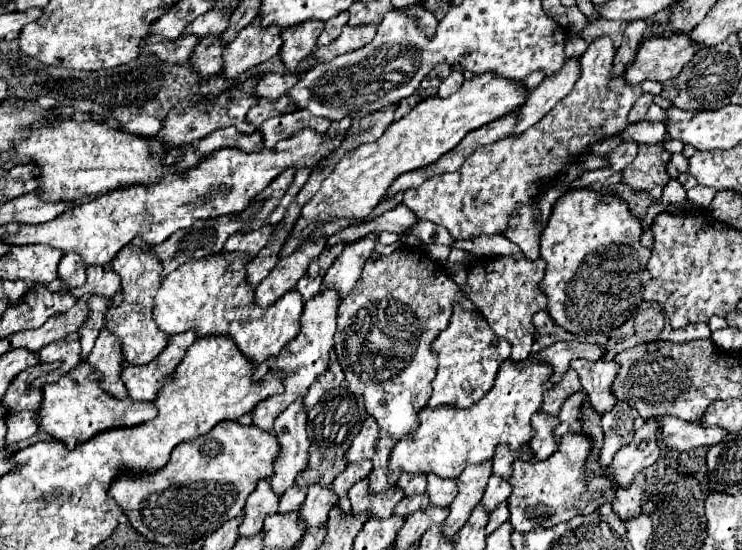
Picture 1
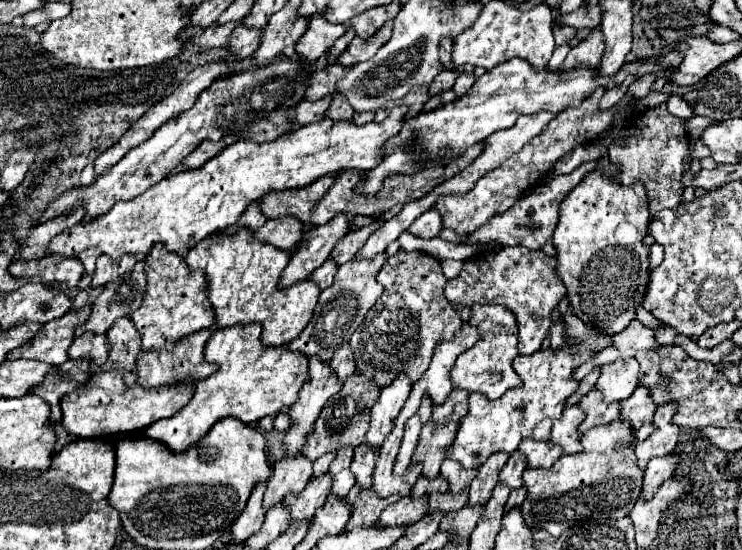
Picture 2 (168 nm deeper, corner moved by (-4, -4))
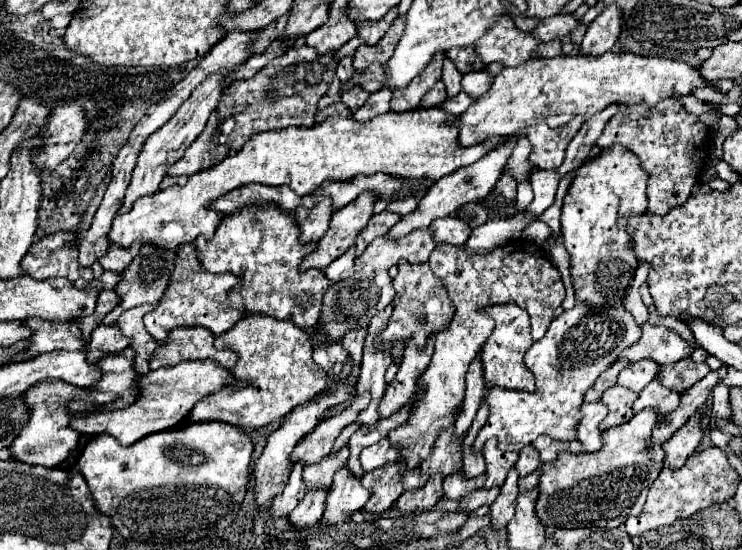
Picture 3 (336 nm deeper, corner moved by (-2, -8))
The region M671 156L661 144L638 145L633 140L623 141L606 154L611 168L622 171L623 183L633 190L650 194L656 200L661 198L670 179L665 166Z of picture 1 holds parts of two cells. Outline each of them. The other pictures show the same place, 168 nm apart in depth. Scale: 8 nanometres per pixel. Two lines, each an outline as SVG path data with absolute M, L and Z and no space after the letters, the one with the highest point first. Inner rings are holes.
M626 140L615 148L615 150L612 150L611 153L606 154L606 158L613 170L622 171L633 162L636 153L638 153L637 142Z
M661 144L638 145L633 162L622 170L622 182L633 190L650 194L656 200L661 198L670 179L665 166L671 156Z

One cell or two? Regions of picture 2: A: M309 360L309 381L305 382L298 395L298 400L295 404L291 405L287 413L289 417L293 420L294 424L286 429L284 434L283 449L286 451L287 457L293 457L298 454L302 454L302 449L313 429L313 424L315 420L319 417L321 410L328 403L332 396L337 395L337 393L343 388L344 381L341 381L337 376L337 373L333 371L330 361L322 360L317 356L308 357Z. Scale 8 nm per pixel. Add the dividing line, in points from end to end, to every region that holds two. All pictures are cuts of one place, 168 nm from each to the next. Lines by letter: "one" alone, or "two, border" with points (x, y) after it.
A: one

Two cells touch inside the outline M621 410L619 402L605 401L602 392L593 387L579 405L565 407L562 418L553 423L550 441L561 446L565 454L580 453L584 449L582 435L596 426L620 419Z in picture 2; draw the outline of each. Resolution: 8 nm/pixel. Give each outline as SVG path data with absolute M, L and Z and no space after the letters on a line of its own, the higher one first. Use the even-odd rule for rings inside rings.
M593 387L587 396L579 401L579 406L584 409L586 417L580 424L580 434L585 434L596 426L609 424L620 419L622 406L619 402L605 401L602 392Z
M579 405L566 406L562 418L553 423L550 441L561 446L565 454L583 451L579 429L585 417L585 411Z

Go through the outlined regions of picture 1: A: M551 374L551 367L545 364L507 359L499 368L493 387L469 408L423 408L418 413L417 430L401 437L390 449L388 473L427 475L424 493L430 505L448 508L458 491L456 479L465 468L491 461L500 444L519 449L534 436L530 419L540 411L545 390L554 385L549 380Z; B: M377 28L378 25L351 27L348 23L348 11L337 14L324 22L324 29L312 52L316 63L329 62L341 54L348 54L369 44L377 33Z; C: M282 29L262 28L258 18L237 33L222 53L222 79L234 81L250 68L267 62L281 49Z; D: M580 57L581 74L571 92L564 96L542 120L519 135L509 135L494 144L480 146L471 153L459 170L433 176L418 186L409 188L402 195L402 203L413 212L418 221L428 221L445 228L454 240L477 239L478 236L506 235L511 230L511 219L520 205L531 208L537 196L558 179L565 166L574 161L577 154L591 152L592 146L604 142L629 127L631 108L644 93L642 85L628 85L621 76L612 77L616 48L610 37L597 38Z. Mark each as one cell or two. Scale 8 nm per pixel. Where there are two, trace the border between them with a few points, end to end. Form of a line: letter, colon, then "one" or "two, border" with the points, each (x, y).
A: two, border (427, 475), (435, 474), (439, 478), (455, 479)
B: two, border (348, 23), (341, 29), (338, 36), (329, 43), (317, 45)
C: one
D: one

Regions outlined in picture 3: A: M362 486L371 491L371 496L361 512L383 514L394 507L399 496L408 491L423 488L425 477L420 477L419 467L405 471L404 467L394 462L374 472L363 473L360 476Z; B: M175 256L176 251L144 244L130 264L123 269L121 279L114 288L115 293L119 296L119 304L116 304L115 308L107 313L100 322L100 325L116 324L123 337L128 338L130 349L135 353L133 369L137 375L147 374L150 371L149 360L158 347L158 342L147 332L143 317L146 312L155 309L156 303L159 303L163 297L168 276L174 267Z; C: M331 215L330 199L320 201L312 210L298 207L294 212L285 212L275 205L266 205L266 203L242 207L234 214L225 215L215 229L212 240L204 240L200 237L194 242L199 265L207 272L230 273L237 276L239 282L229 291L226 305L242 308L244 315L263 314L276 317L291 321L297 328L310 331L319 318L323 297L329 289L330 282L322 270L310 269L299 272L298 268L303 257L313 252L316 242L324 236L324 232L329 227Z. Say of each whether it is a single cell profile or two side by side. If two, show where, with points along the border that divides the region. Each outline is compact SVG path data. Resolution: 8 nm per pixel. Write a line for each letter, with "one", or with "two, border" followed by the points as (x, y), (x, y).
A: one
B: two, border (155, 303), (140, 303), (130, 307), (115, 321), (116, 323)
C: two, border (294, 212), (293, 219), (298, 230), (298, 238), (302, 242), (312, 241), (315, 243)

